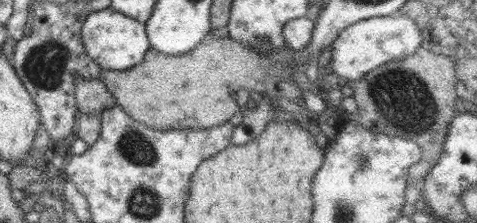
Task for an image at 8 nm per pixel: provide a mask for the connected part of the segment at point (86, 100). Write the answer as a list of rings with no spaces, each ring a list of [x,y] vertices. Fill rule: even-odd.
[[[99,78],[76,80],[75,100],[78,114],[100,114],[104,109],[116,104],[115,97],[107,90]]]

